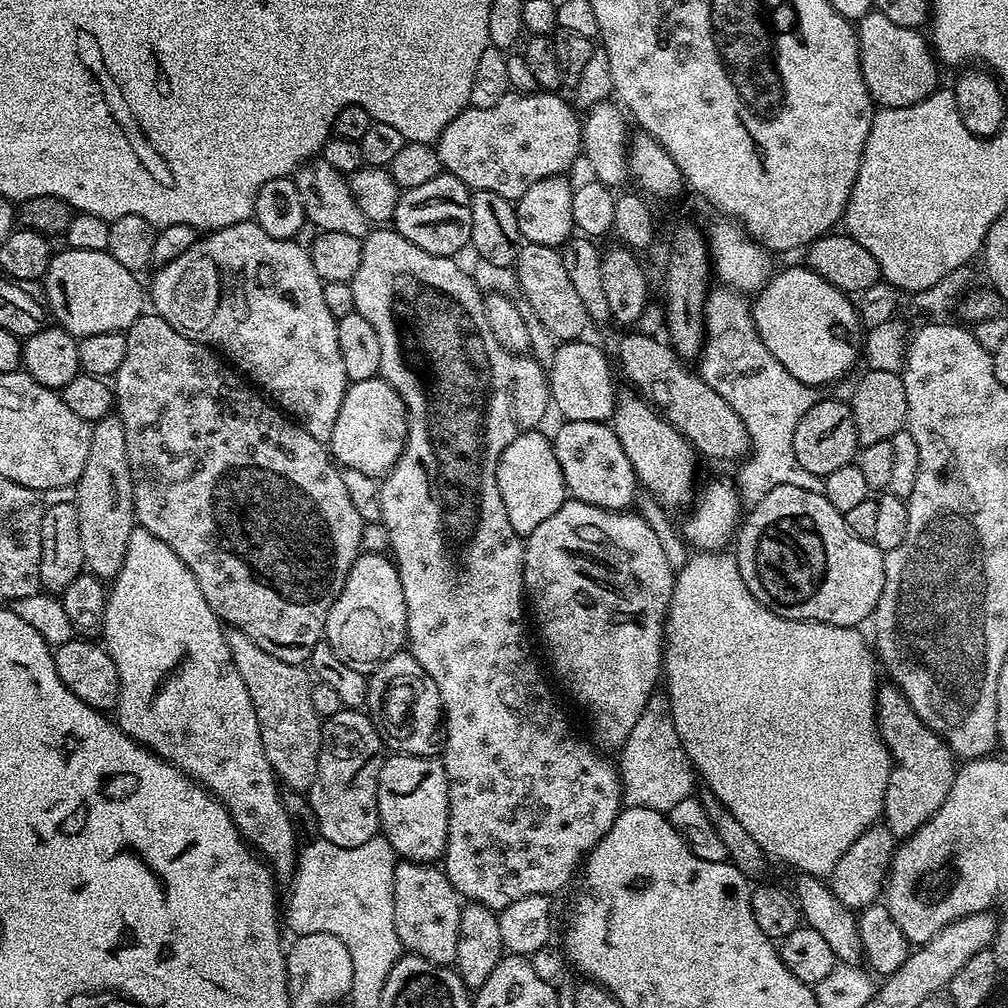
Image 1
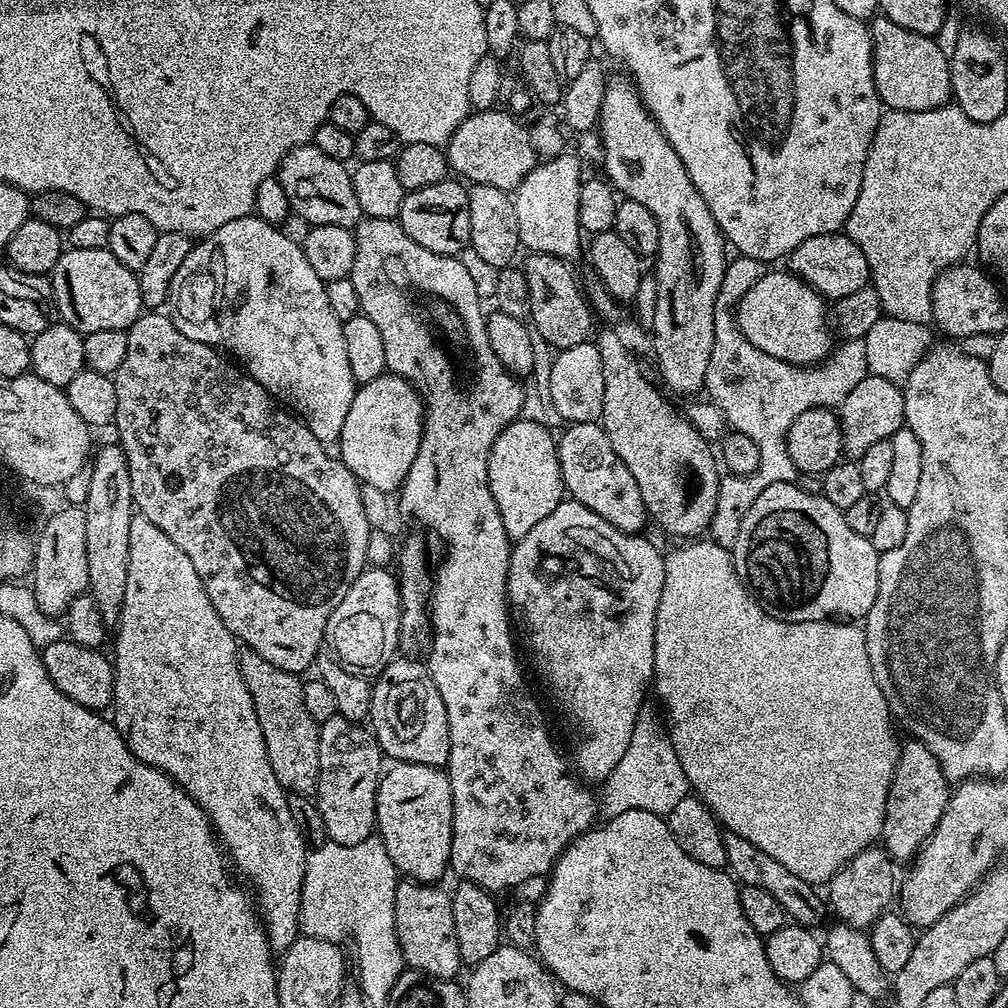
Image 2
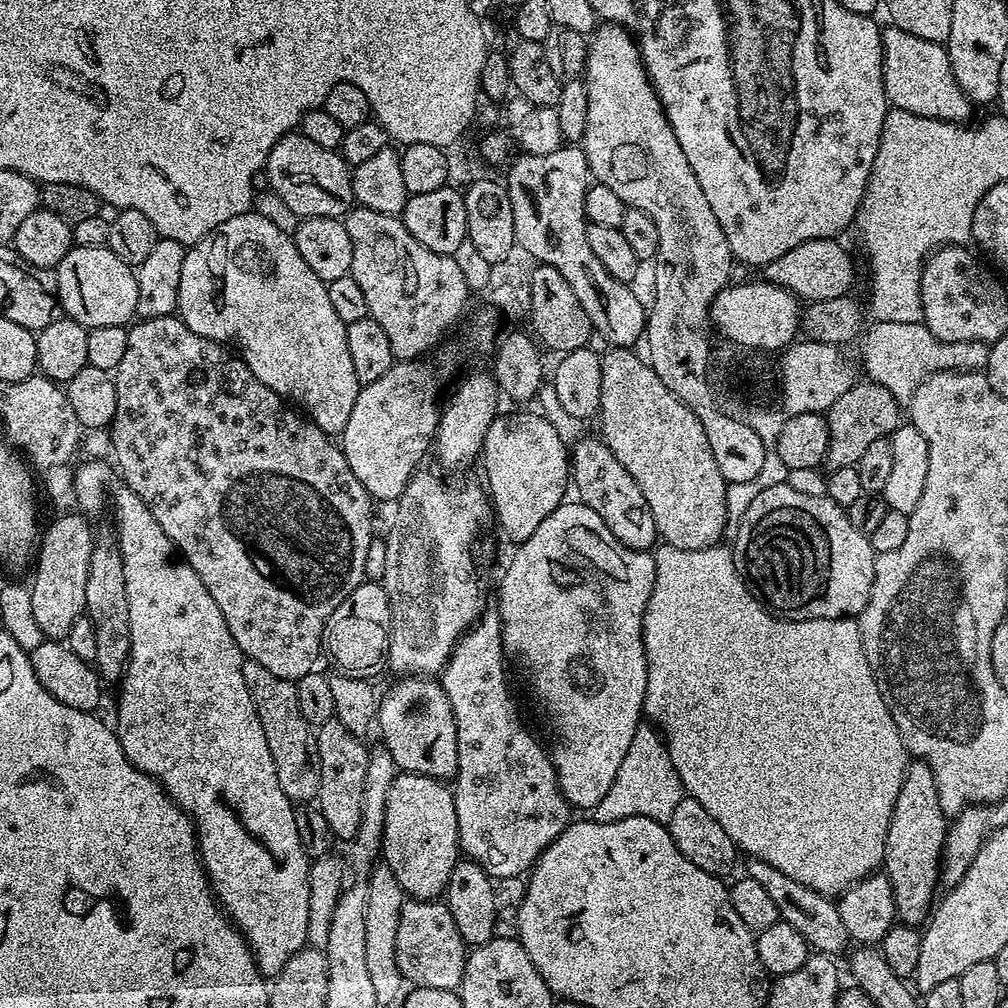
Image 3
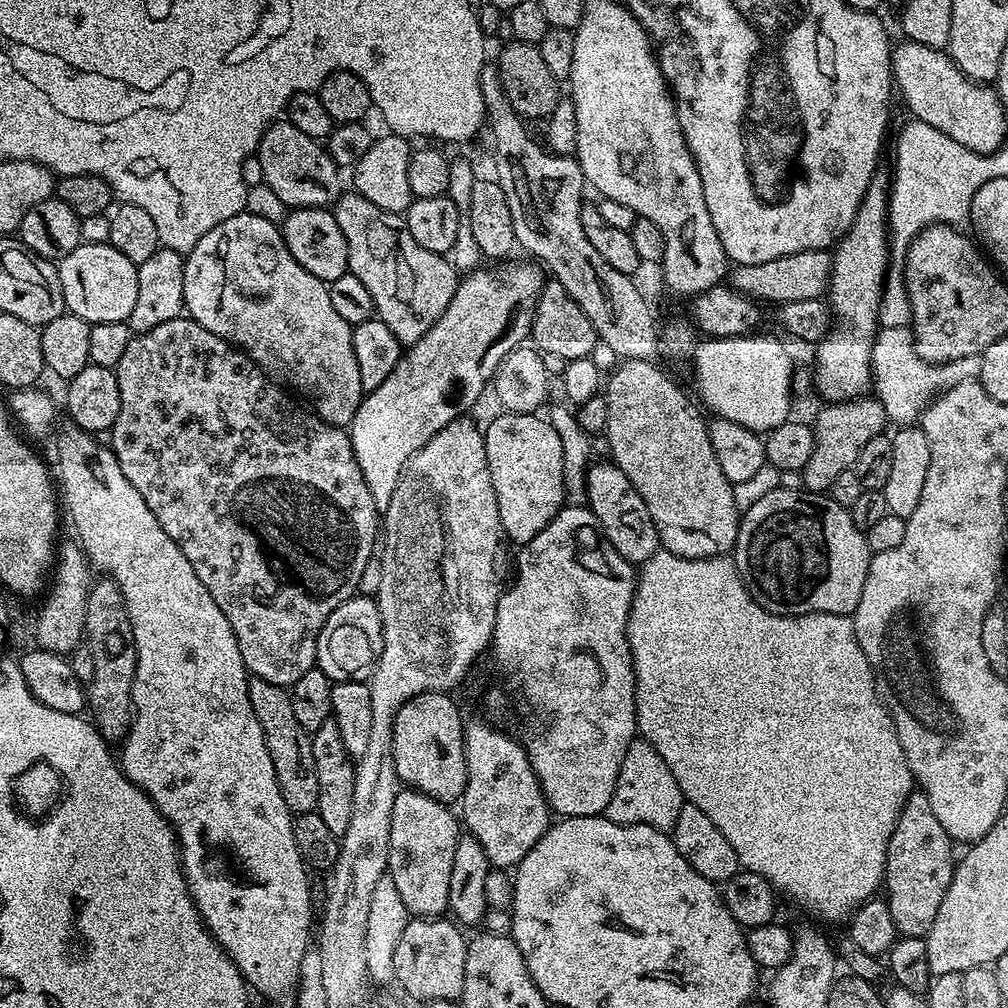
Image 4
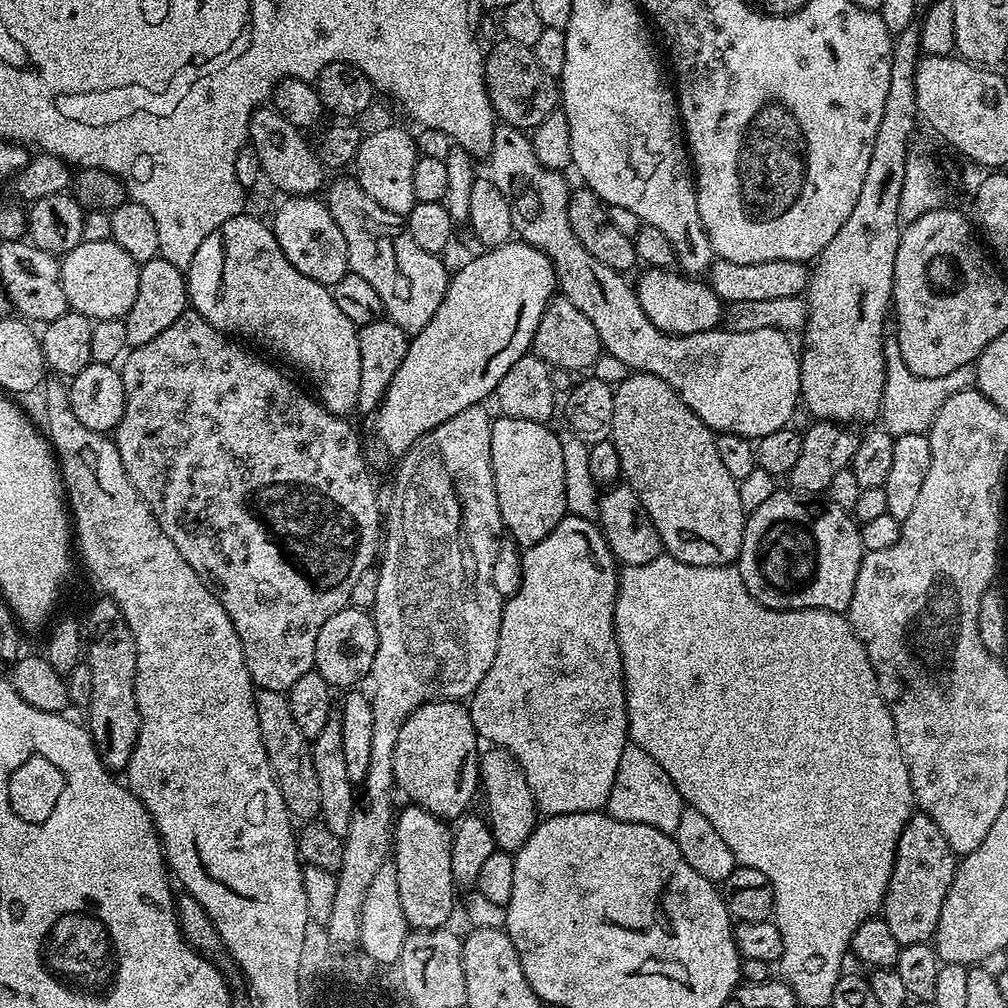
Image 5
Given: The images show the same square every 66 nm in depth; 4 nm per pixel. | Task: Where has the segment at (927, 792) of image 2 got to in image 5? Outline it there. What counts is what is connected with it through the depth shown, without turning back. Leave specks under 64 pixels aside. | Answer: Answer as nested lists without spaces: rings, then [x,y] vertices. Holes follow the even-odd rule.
[[[917,811],[908,819],[896,845],[896,861],[882,905],[882,919],[901,946],[927,944],[935,937],[942,902],[946,902],[946,894],[956,877],[957,863],[957,853],[925,812]]]

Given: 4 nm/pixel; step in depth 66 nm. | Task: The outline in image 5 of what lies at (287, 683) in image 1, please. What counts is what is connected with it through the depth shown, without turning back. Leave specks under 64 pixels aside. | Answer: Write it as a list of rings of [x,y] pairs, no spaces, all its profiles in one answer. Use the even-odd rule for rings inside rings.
[[[256,688],[255,693],[262,746],[266,746],[272,777],[276,779],[276,785],[282,794],[282,802],[286,802],[289,817],[297,821],[300,819],[300,822],[315,821],[322,806],[322,793],[318,790],[318,774],[314,774],[314,758],[309,737],[304,736],[302,730],[298,730],[298,722],[294,722],[294,714],[290,714],[290,702],[285,693],[265,688]]]

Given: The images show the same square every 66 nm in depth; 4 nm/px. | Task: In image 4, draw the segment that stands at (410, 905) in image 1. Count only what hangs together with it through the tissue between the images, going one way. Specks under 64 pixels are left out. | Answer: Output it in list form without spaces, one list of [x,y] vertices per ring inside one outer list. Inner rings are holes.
[[[448,918],[409,919],[406,930],[402,930],[402,938],[398,938],[398,946],[394,949],[395,983],[401,984],[403,991],[419,1002],[459,1001],[464,995],[468,940],[451,919],[444,919]]]

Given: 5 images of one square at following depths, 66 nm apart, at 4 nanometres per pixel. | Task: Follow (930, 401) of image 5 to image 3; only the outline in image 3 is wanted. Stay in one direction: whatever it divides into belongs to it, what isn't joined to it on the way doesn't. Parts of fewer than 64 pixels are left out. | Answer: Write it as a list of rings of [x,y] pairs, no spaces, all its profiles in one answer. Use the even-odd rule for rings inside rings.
[[[875,322],[863,333],[864,340],[864,364],[862,360],[862,372],[864,372],[869,381],[878,386],[886,386],[886,390],[890,390],[890,394],[901,402],[911,401],[914,390],[918,390],[918,386],[925,380],[927,376],[932,376],[936,372],[984,372],[988,367],[988,359],[990,358],[990,347],[982,342],[942,342],[938,338],[934,338],[934,334],[930,334],[930,330],[923,323],[915,324],[914,322]]]

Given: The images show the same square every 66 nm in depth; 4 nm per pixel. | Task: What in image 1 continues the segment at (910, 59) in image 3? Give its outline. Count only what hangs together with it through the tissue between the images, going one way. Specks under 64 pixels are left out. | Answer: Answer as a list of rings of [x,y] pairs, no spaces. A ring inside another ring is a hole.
[[[875,10],[865,14],[855,29],[862,78],[873,105],[880,108],[914,106],[937,91],[939,84],[936,83],[940,80],[940,72],[936,69],[938,61],[923,31],[898,26],[898,22],[890,22],[886,14]]]

